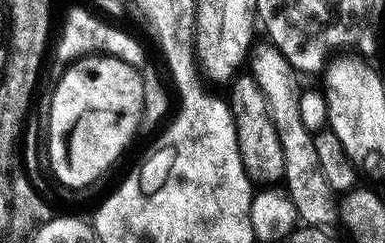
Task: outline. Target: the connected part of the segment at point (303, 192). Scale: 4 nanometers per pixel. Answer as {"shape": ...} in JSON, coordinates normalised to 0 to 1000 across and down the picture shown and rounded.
{"shape":[[[701,177],[681,181],[665,181],[647,222],[647,300],[688,391],[709,523],[719,523],[719,572],[730,572],[730,621],[740,621],[740,704],[732,737],[740,790],[761,852],[771,852],[771,885],[790,930],[860,934],[860,922],[868,930],[881,901],[875,798],[855,770],[844,716],[834,708],[834,671],[823,671],[818,551],[800,539],[782,494],[777,420],[782,346],[777,350],[774,333],[779,321],[769,288],[756,280],[751,243],[730,226],[719,189]]]}

